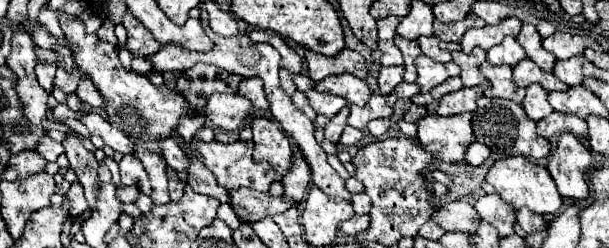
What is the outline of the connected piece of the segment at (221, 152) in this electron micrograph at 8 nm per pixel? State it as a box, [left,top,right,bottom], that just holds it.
[199,142,277,192]

